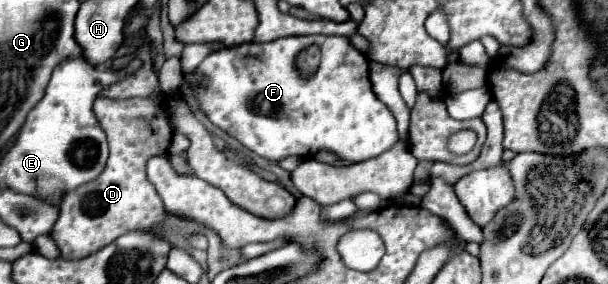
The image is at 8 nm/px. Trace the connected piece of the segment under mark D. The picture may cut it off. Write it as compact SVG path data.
M94 100L94 114L100 122L100 128L108 136L110 156L104 172L66 192L60 202L60 218L52 228L52 240L62 252L62 258L84 258L114 242L128 230L152 230L154 224L162 223L166 218L164 204L156 194L154 186L146 178L146 162L156 155L166 156L172 166L182 174L192 174L190 166L180 154L169 151L172 126L168 124L168 114L164 106L156 100Z

